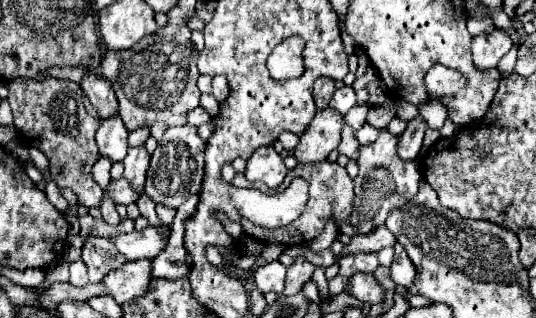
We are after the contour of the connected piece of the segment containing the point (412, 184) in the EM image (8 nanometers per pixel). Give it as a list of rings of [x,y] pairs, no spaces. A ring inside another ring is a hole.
[[[380,130],[378,140],[372,146],[360,148],[358,158],[358,176],[354,178],[354,206],[348,218],[348,224],[356,226],[356,234],[364,236],[372,230],[384,226],[388,214],[396,208],[402,208],[408,200],[418,194],[418,184],[422,180],[422,170],[416,162],[404,162],[396,156],[398,138],[388,130]]]

